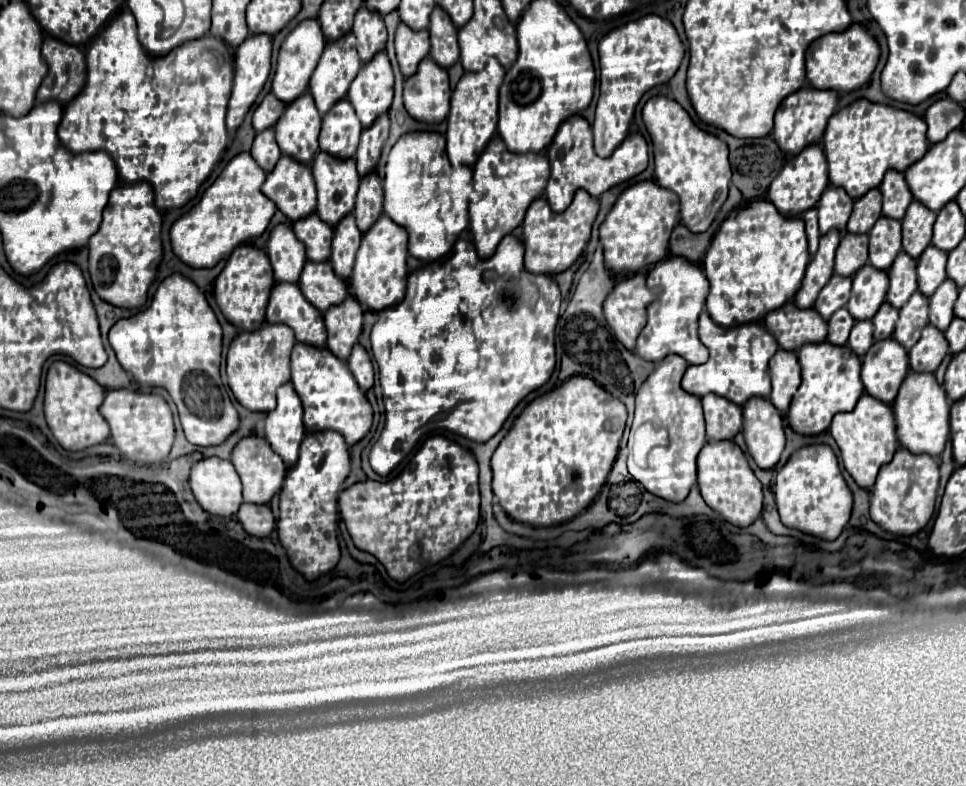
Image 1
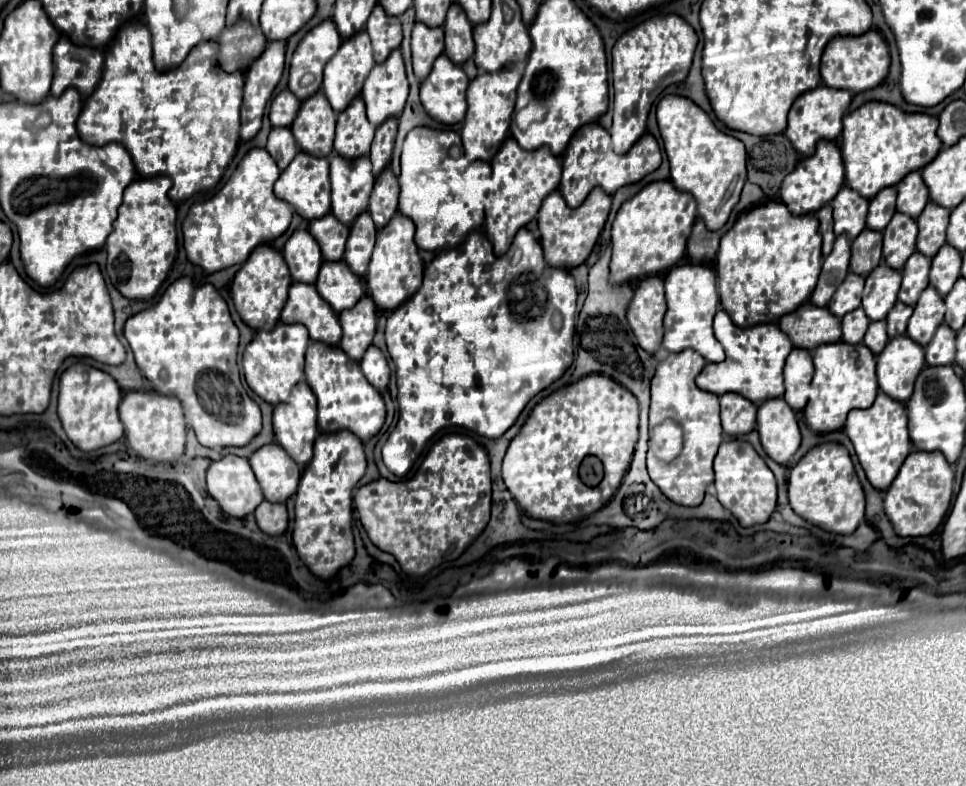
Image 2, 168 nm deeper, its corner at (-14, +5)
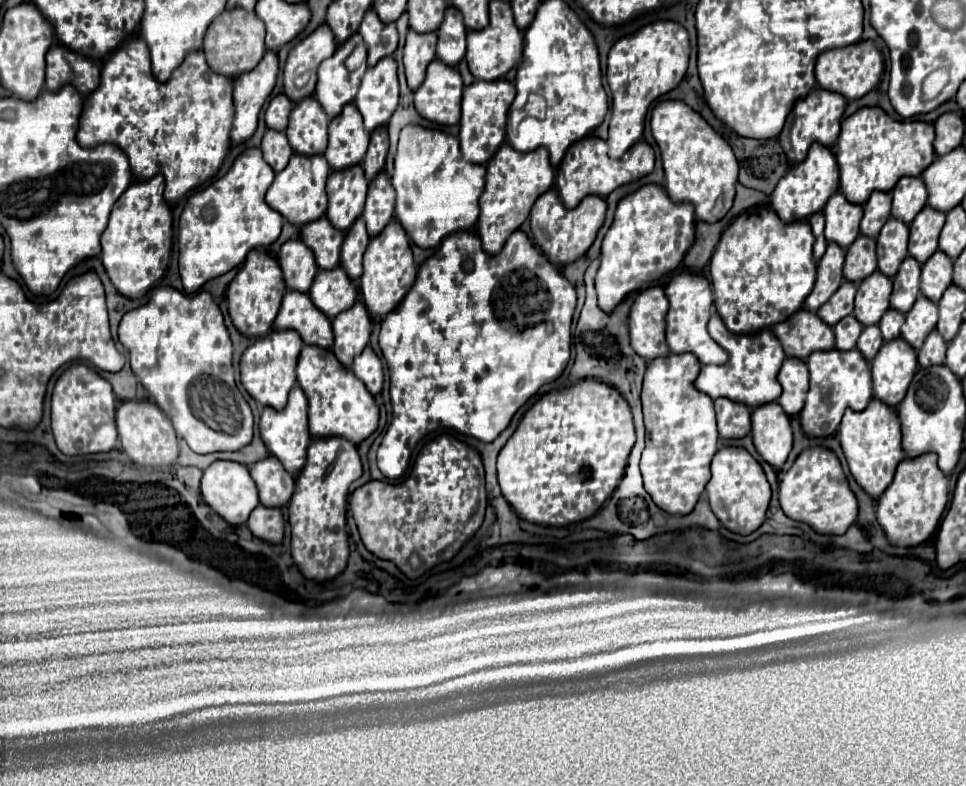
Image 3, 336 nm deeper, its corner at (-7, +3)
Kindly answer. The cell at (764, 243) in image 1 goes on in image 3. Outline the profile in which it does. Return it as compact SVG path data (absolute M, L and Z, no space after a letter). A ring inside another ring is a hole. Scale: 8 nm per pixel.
M773 209L739 215L721 235L709 263L715 307L733 333L751 333L785 321L801 309L815 283L815 237L807 221L783 223Z

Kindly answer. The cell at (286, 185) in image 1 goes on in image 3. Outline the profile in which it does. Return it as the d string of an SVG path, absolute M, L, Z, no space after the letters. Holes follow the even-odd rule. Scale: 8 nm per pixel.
M293 155L293 161L289 161L289 165L275 175L275 181L271 183L265 201L269 207L273 207L275 211L279 211L289 223L293 225L305 225L309 221L315 221L317 217L325 215L327 209L327 195L325 195L325 181L329 177L331 169L329 163L325 161L323 155Z

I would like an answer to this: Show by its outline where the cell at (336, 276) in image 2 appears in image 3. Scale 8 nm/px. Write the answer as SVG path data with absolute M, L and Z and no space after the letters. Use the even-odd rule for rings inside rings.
M341 267L329 271L321 269L309 289L309 297L329 319L333 319L355 303L357 289Z

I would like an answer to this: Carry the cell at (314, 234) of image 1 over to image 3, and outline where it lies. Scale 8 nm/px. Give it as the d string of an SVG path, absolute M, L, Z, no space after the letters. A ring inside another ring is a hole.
M327 217L311 221L301 227L301 241L315 253L321 269L333 269L339 265L339 253L343 243L343 231L335 229Z

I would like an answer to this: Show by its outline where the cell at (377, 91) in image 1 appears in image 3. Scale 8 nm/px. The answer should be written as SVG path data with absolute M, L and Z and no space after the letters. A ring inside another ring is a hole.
M383 57L375 67L367 67L361 79L355 105L363 115L365 129L373 131L389 121L399 103L397 63L393 57Z

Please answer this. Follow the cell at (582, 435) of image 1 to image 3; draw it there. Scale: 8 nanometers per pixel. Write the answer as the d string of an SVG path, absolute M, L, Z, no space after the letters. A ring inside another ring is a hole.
M583 379L571 387L545 393L523 415L513 437L505 443L505 449L501 449L498 455L497 478L501 493L511 503L515 513L529 523L563 527L589 519L619 485L633 443L635 429L631 409L615 387L597 379ZM583 467L591 469L589 479L581 475Z

